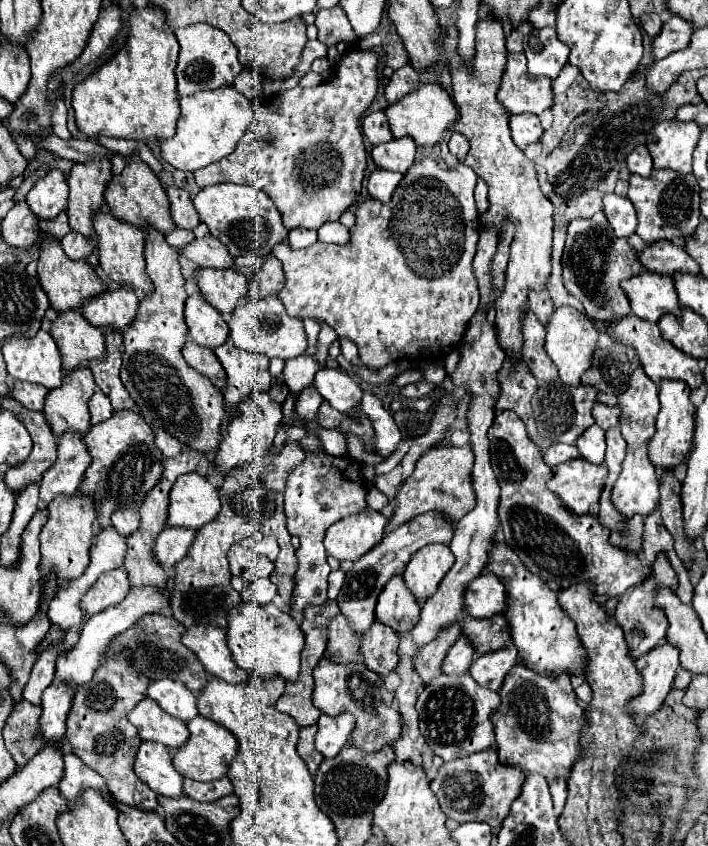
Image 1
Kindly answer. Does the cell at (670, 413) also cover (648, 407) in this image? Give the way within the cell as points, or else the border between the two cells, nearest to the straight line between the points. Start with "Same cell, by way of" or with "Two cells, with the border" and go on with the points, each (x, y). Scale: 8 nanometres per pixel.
Two cells, with the border (658, 384), (660, 411), (655, 419), (655, 434), (652, 434), (648, 442), (648, 456), (651, 463), (659, 471)

